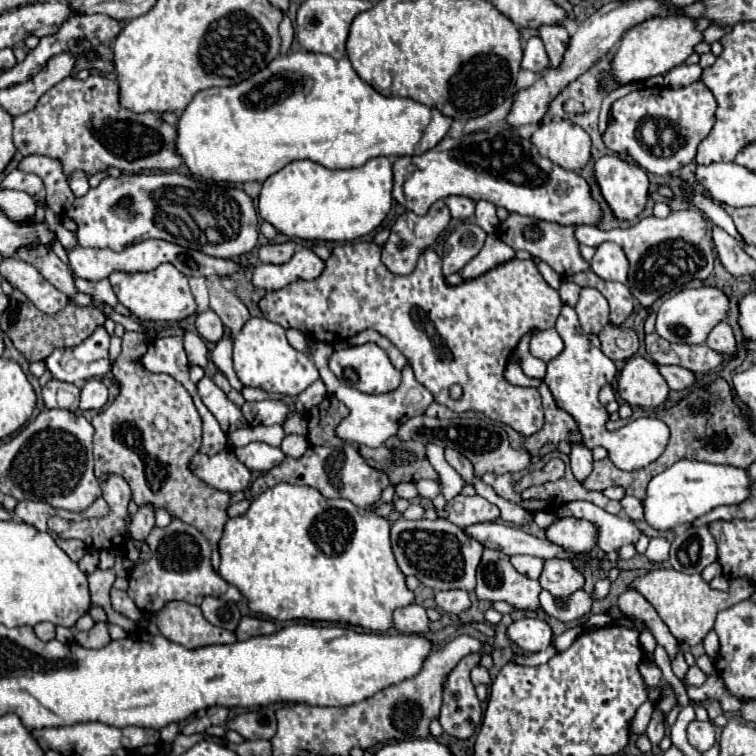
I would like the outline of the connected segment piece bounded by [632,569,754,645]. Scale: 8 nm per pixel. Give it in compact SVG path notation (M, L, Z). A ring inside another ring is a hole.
M654 569L636 579L632 587L638 589L656 607L672 635L688 645L702 643L702 639L714 629L714 621L720 611L736 605L738 601L750 599L754 593L754 583L744 577L732 579L728 591L716 591L700 575L684 575L676 569Z

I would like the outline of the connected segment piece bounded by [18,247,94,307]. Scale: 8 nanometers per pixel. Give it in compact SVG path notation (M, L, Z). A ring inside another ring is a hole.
M44 247L36 249L20 249L18 257L26 263L32 263L56 289L66 293L66 297L76 303L78 307L90 307L94 305L92 297L88 293L82 293L74 285L74 275L70 273L70 267L62 263L52 251L46 251Z

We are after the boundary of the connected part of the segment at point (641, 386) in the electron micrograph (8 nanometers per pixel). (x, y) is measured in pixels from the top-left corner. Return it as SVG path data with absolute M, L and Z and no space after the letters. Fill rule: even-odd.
M630 357L618 375L618 395L630 407L652 409L666 401L670 389L656 365L644 357Z

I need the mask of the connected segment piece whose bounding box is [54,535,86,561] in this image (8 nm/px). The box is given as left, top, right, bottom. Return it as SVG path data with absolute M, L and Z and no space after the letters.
M54 535L56 543L66 551L66 555L72 559L72 561L80 561L80 557L86 553L86 545L78 539L60 539L58 535Z

